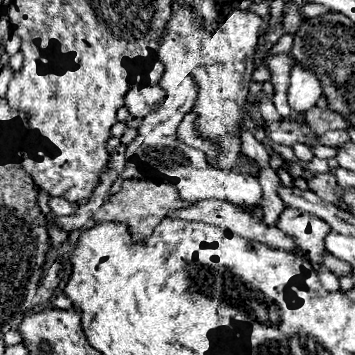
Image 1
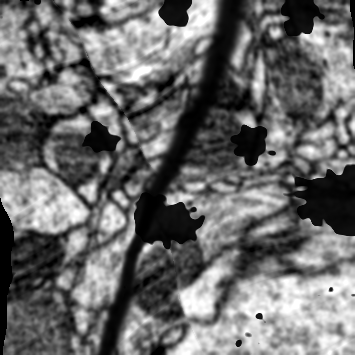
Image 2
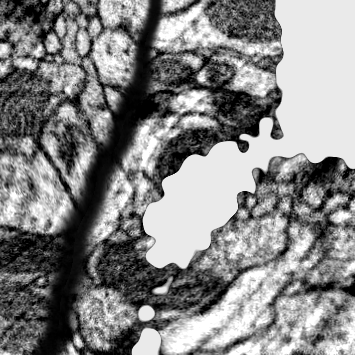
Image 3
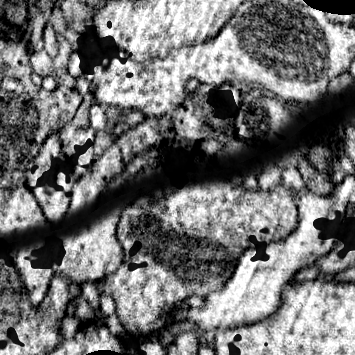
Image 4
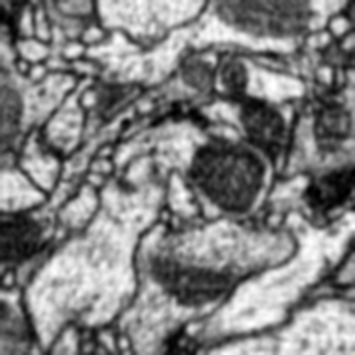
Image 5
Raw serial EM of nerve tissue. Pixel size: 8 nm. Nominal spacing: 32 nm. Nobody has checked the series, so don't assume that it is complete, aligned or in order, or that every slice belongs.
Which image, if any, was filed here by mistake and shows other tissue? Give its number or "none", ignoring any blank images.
1

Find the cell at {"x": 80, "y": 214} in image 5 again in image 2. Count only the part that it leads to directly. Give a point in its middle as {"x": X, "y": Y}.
{"x": 112, "y": 218}

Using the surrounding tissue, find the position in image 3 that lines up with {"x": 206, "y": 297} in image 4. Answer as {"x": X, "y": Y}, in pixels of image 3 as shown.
{"x": 179, "y": 322}

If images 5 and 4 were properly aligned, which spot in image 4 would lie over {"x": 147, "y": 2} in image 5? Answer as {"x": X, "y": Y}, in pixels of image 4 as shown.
{"x": 145, "y": 21}

